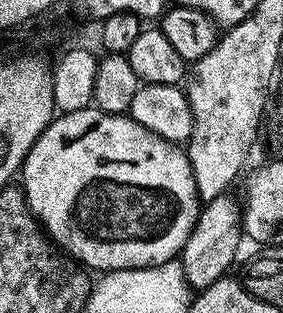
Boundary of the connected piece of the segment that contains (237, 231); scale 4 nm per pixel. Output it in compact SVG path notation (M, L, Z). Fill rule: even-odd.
M230 194L211 200L198 213L194 232L186 239L180 253L180 263L191 289L201 290L223 279L238 256L238 247L244 241L244 212Z

